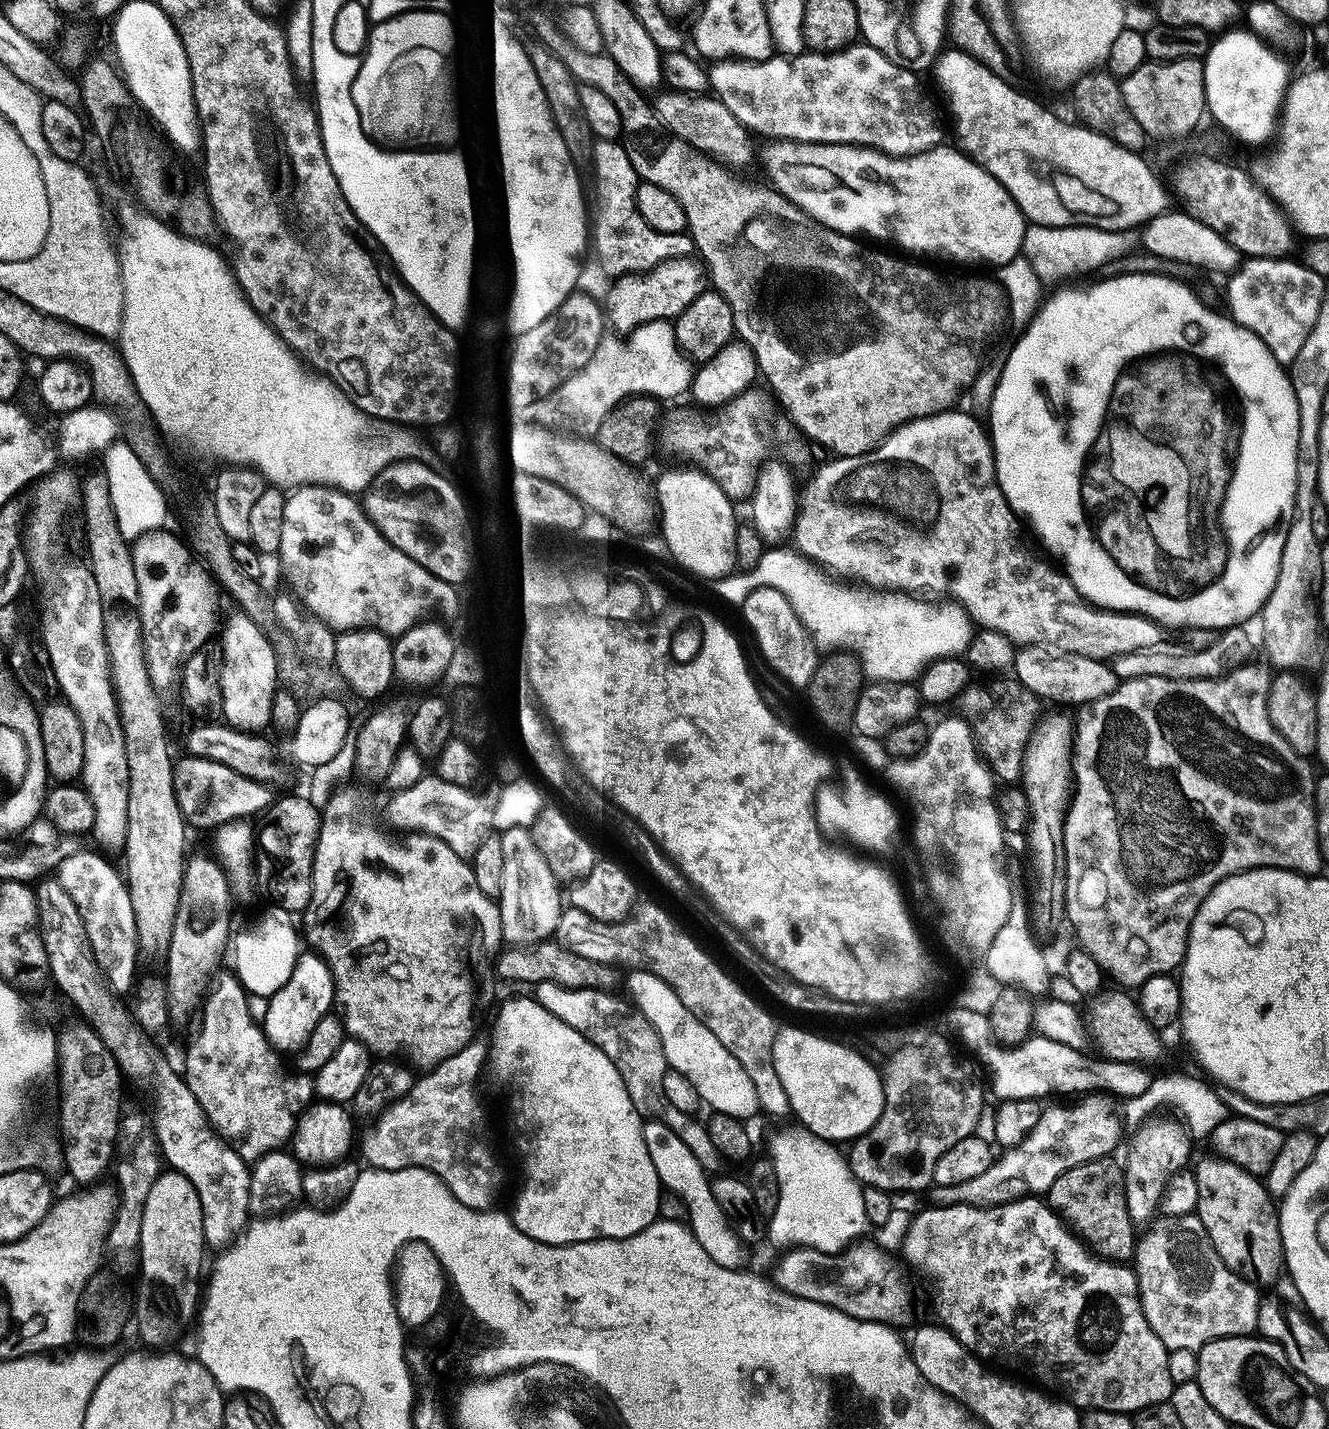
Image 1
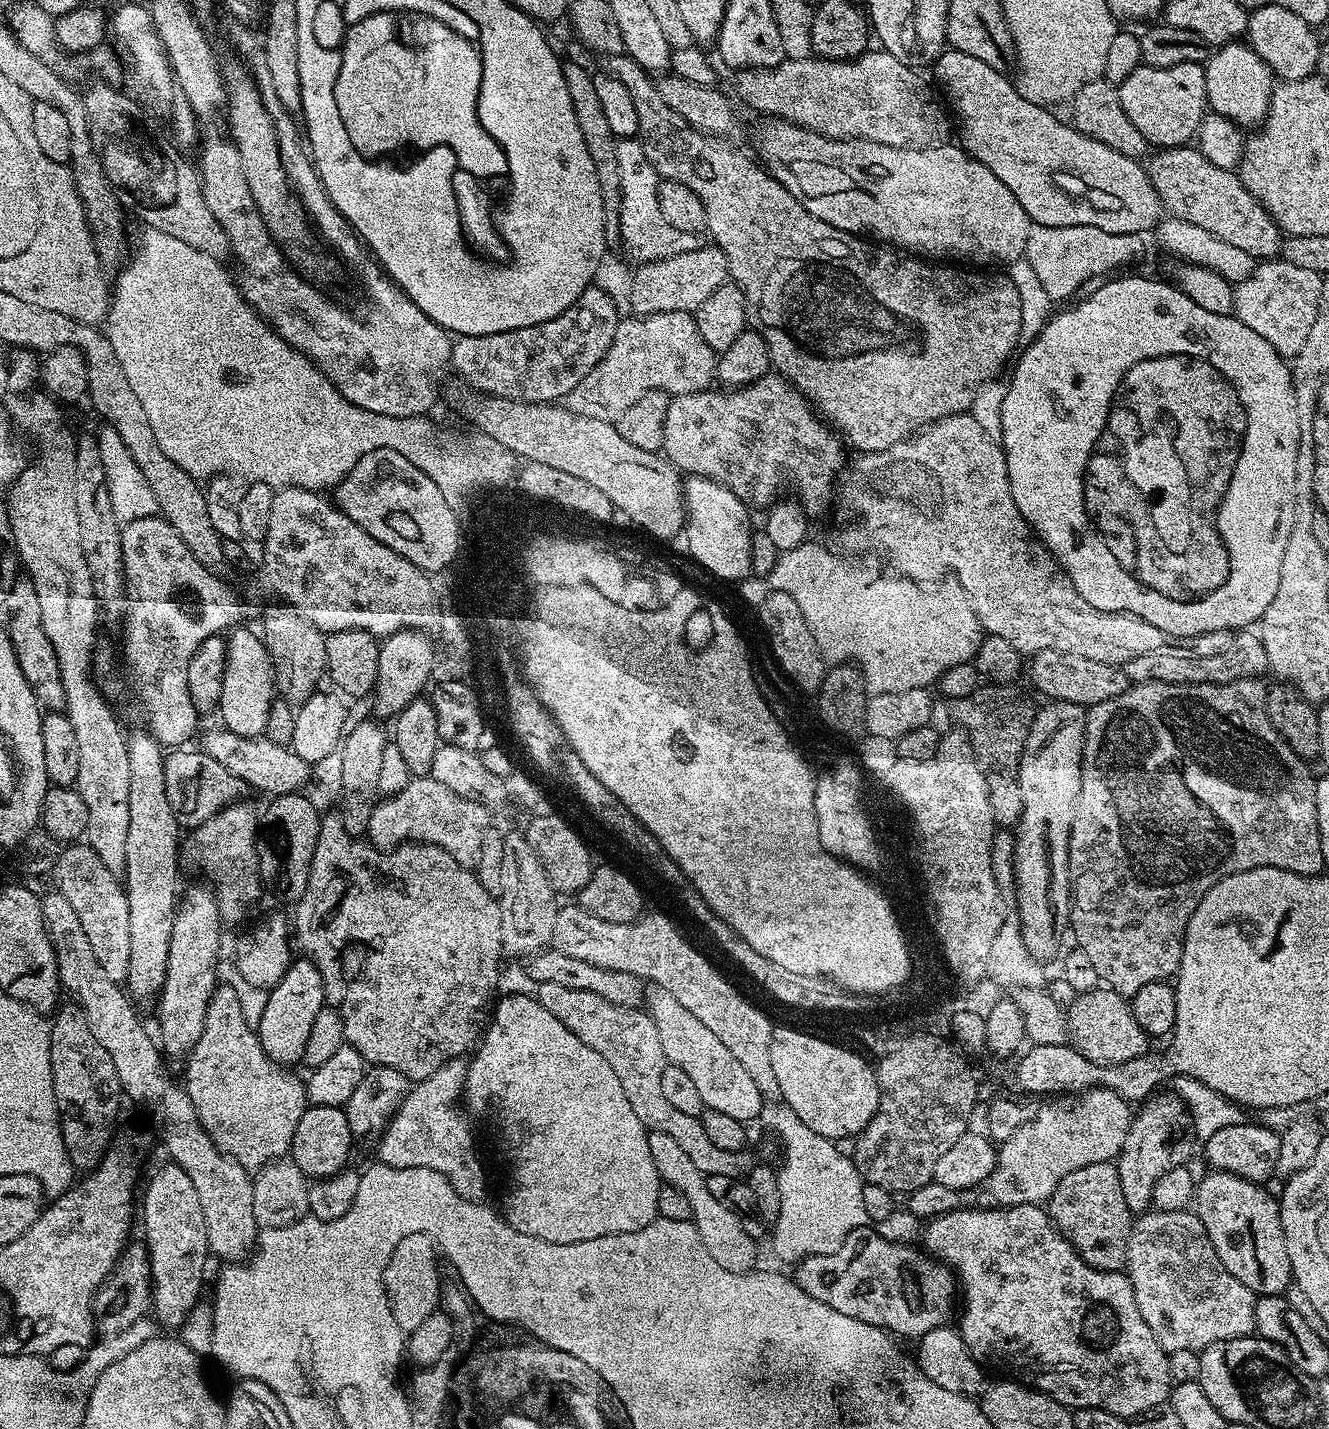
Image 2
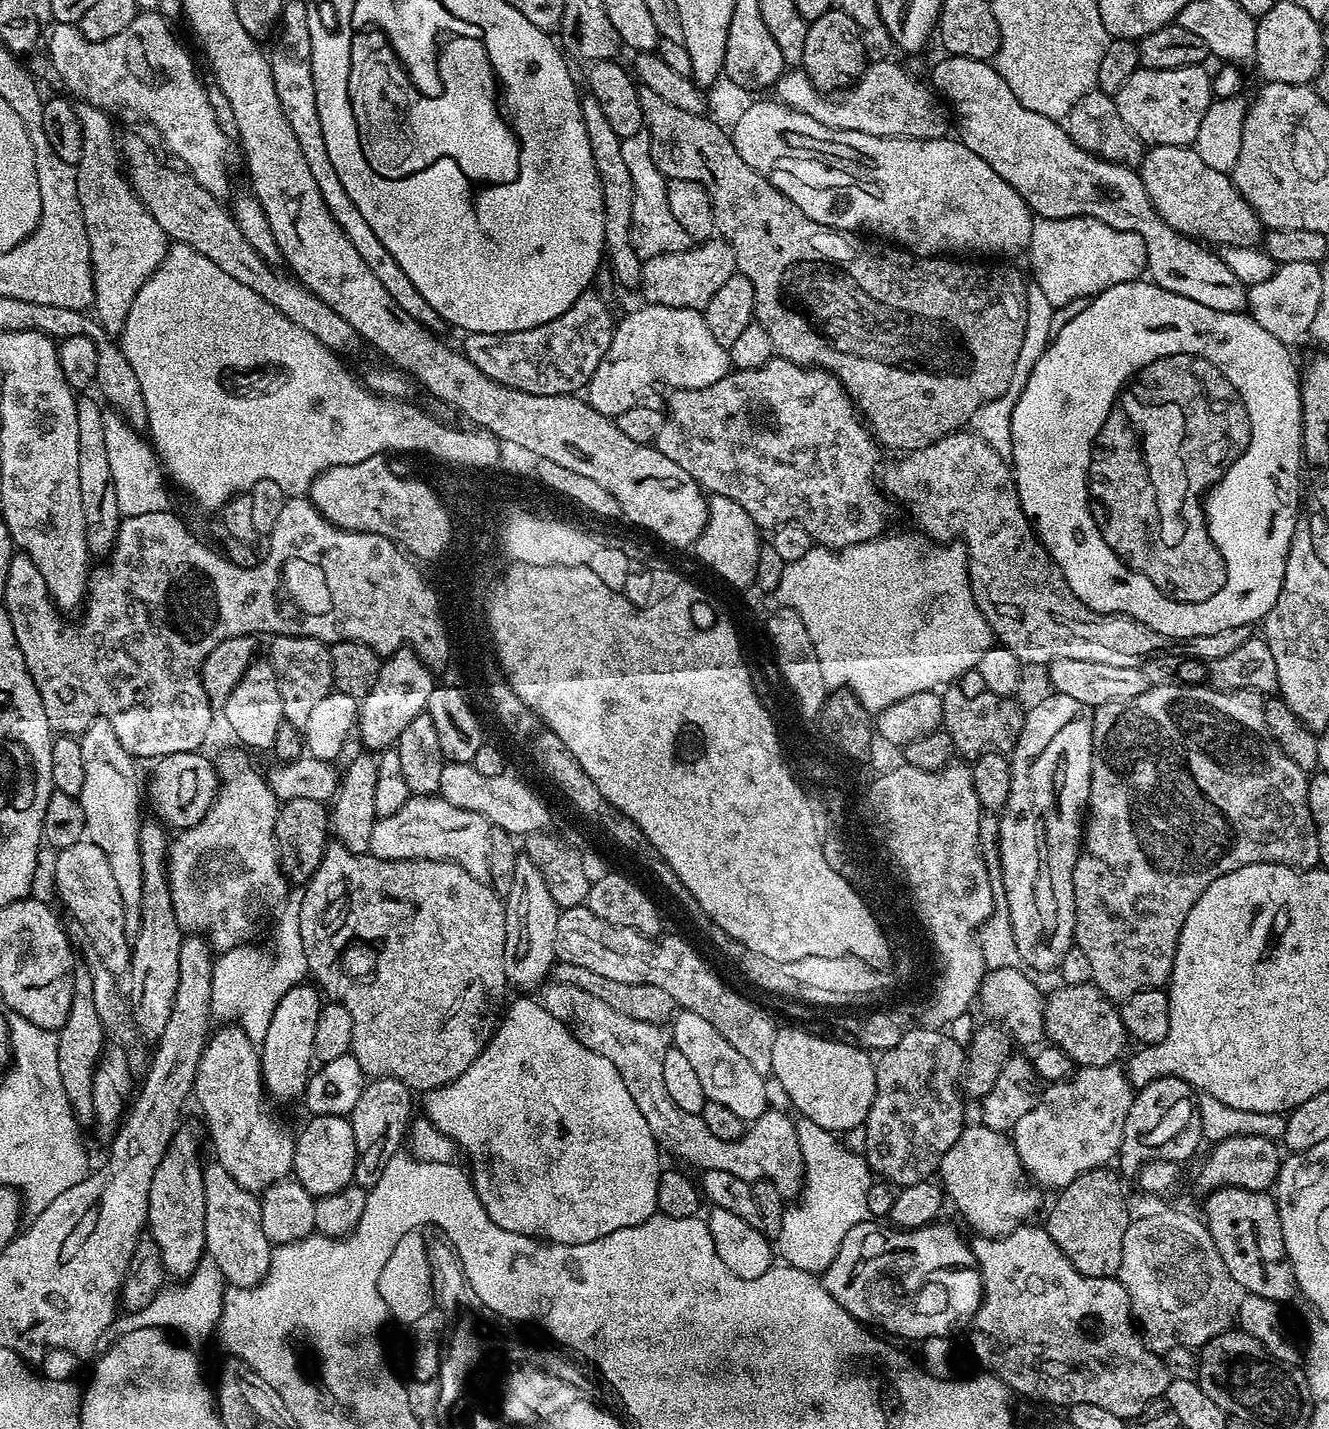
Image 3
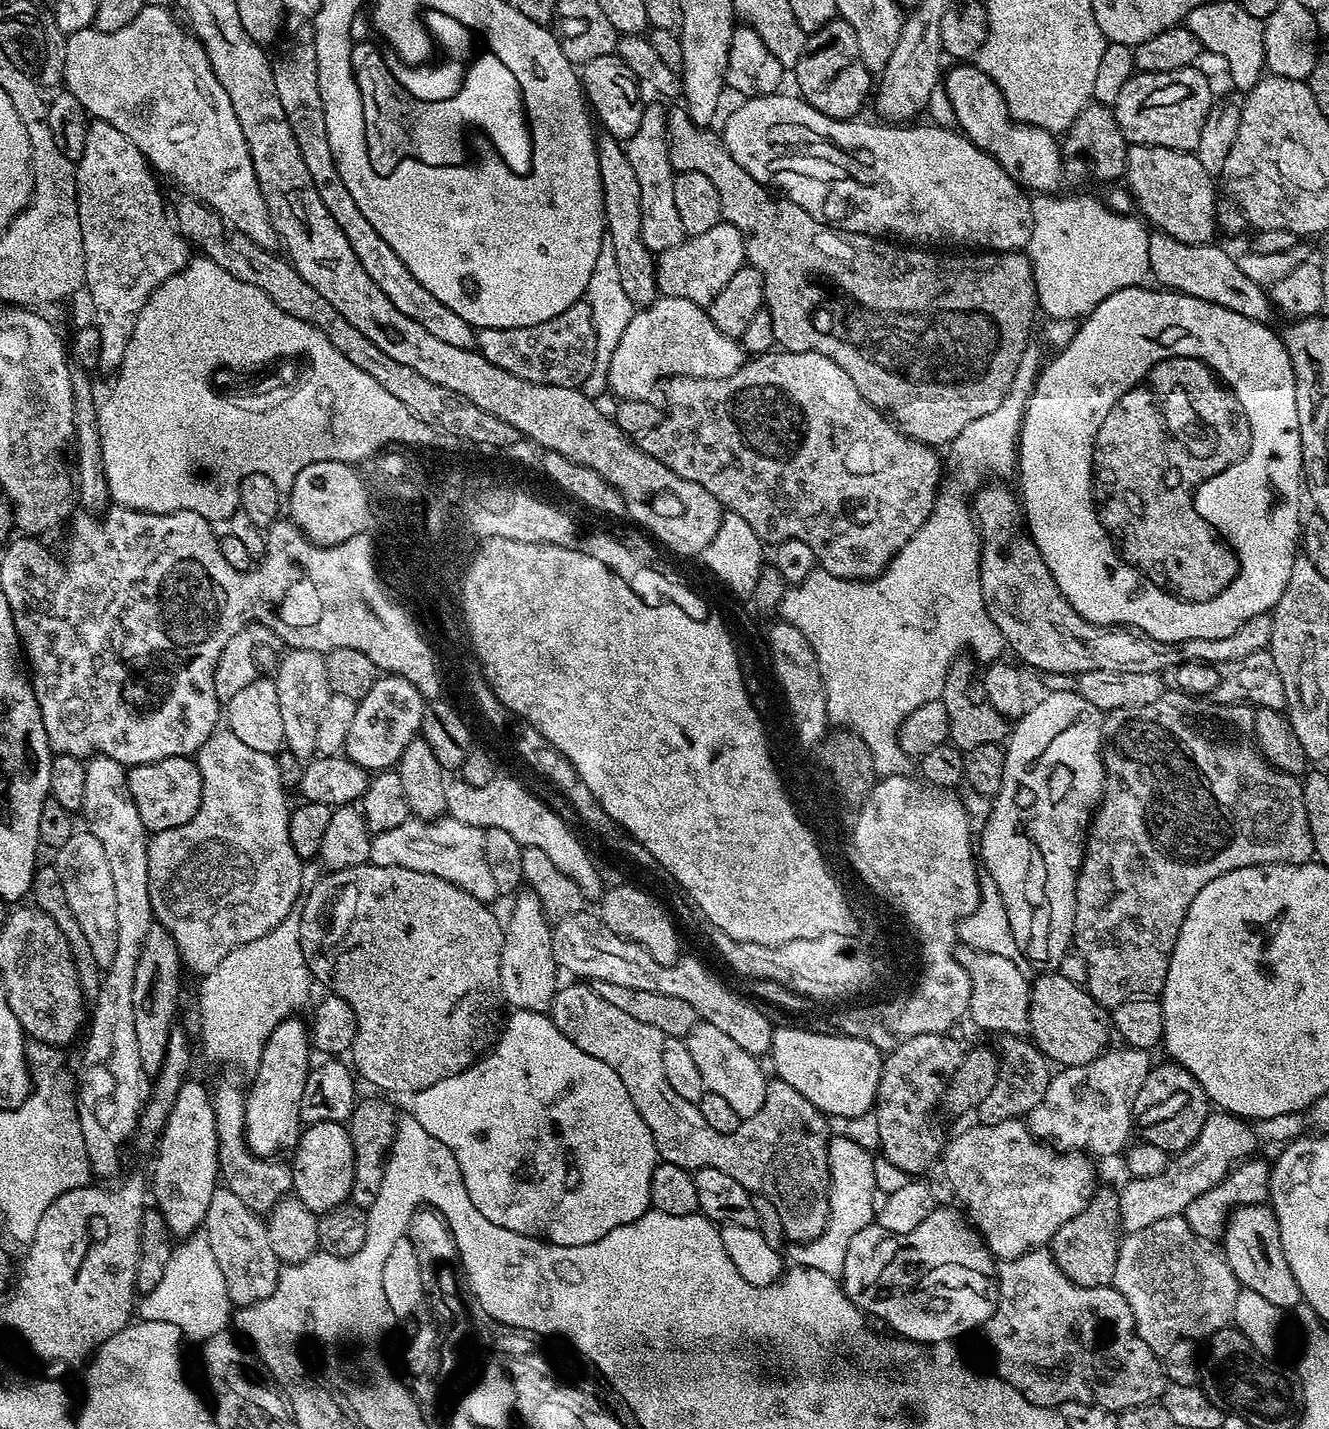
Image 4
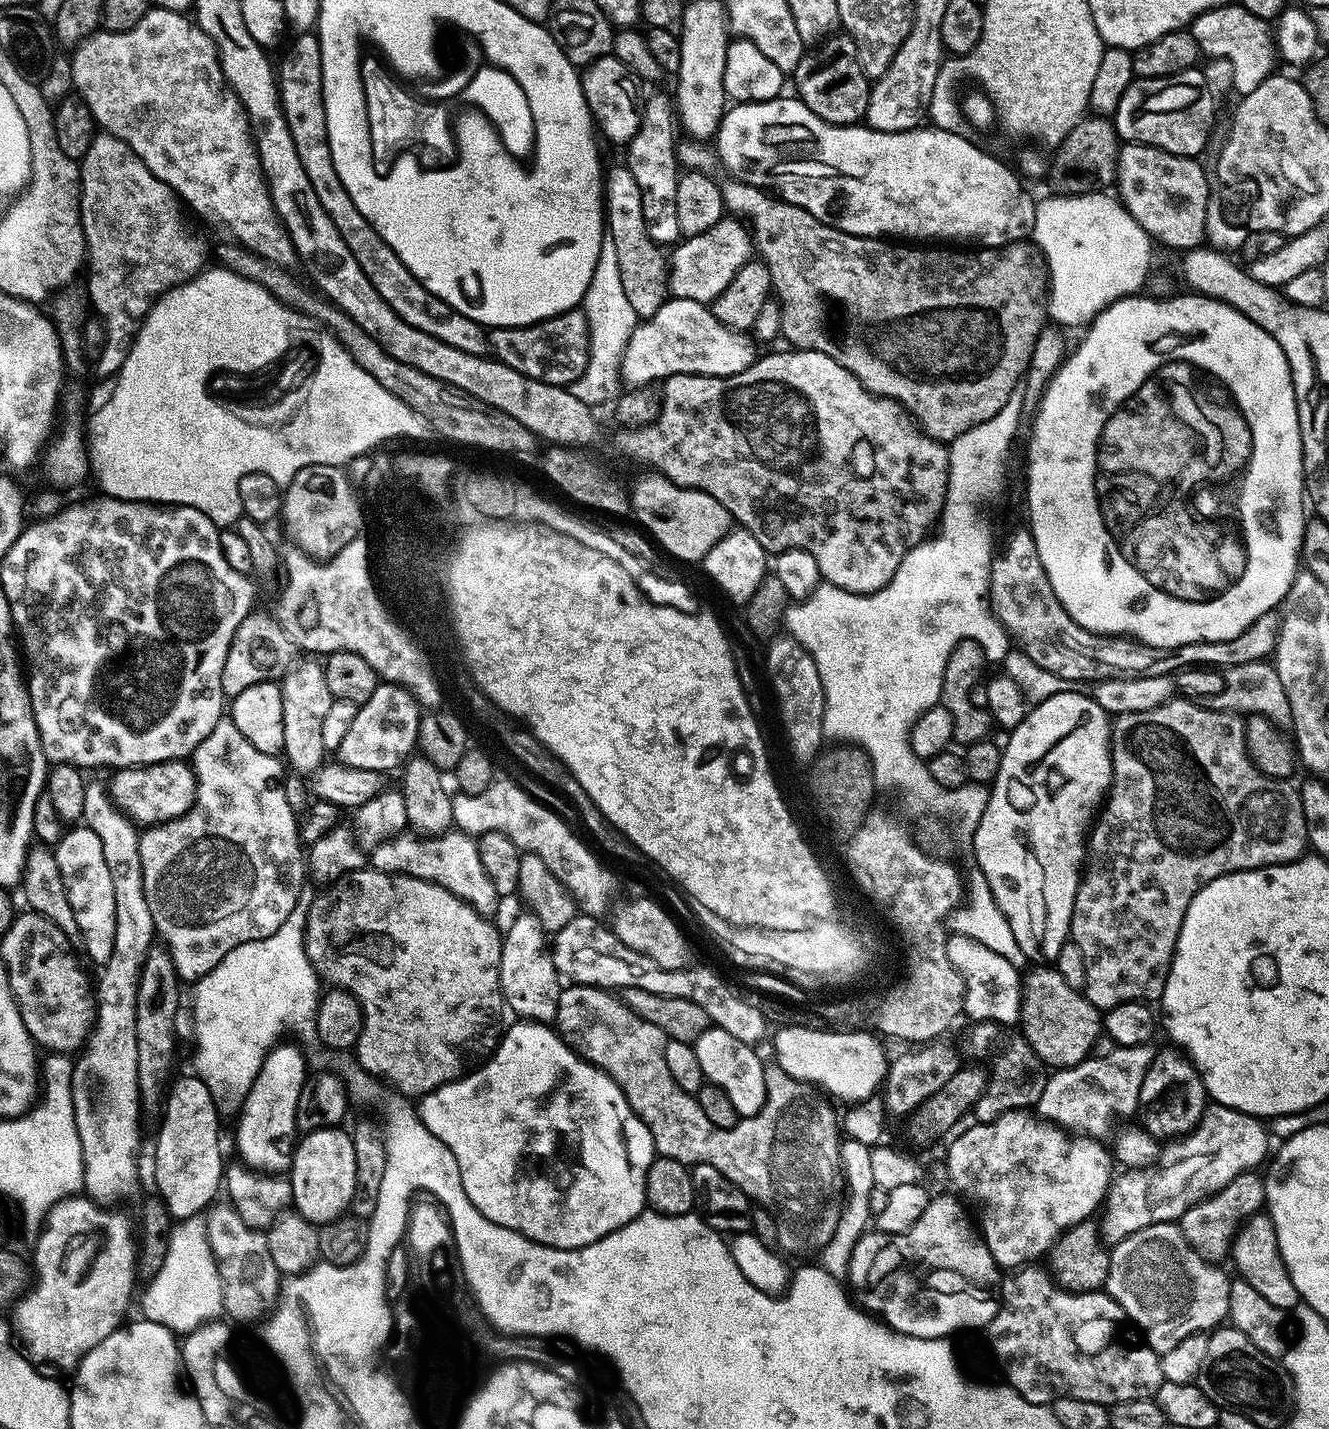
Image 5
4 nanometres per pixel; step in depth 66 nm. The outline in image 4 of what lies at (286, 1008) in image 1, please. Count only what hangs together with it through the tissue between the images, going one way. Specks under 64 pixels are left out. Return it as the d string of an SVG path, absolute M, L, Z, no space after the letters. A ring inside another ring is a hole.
M289 1018L280 1023L270 1034L266 1046L262 1050L262 1058L254 1069L256 1076L252 1085L247 1085L244 1097L244 1137L249 1150L256 1156L276 1158L289 1150L295 1149L300 1140L302 1125L300 1123L300 1103L302 1102L302 1090L306 1086L306 1078L310 1071L308 1064L308 1052L310 1053L310 1028L300 1018Z

